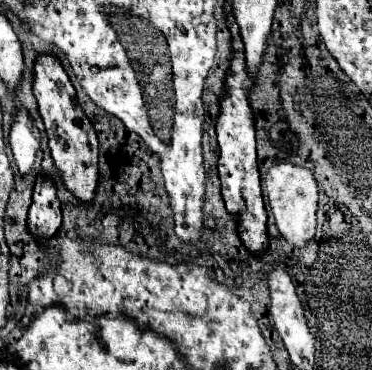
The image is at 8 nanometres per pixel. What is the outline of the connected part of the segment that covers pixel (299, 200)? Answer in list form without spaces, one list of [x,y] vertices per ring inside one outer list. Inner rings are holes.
[[[277,163],[269,169],[265,177],[265,191],[279,233],[299,249],[309,245],[315,239],[315,211],[317,211],[317,181],[313,173],[299,165]]]

